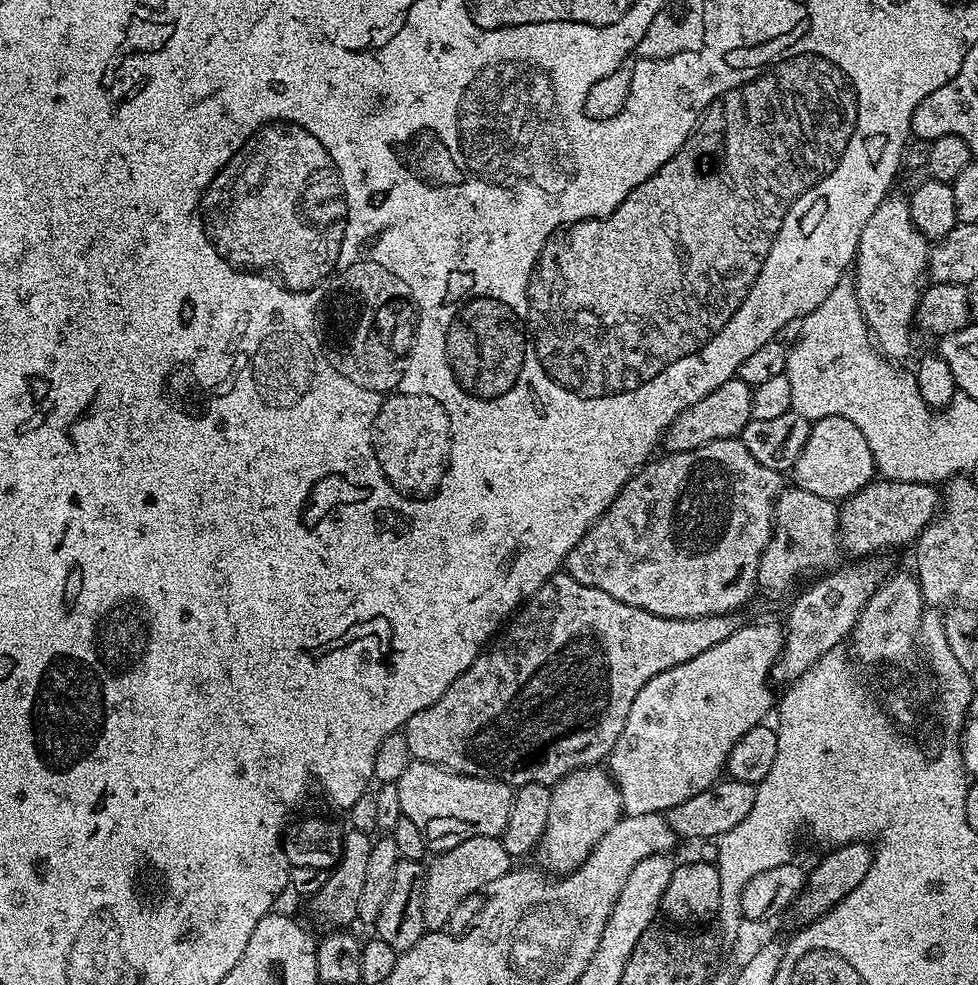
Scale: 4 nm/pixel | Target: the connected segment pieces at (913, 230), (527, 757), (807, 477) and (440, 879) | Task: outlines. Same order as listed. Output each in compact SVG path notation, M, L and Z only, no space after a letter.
M889 195L880 203L878 210L870 214L870 222L866 222L856 247L854 261L854 283L862 318L876 347L880 349L880 355L889 361L901 362L912 348L916 305L920 302L929 268L928 237L921 234L918 226L914 226L907 199L903 195Z
M557 574L551 576L535 596L531 597L507 621L506 627L485 647L476 657L471 666L457 678L426 710L418 710L403 726L403 734L410 745L410 754L414 760L425 760L431 764L440 764L443 768L450 768L453 772L462 772L470 776L490 776L503 780L506 784L519 786L538 782L555 786L564 776L569 776L579 768L590 768L599 765L612 753L614 742L618 742L618 734L626 726L626 718L630 714L630 706L634 706L634 698L638 698L638 690L650 682L652 676L662 674L682 662L690 662L690 658L698 658L706 650L718 646L730 634L734 634L738 627L735 615L704 616L701 620L679 620L678 618L662 618L658 614L650 614L638 606L630 606L626 602L618 602L618 598L610 598L602 590L594 590L594 586L582 586L573 576Z
M821 416L820 421L812 424L810 438L806 438L802 454L798 454L795 483L802 490L810 490L810 494L818 494L818 498L843 502L872 483L876 463L870 454L870 446L866 446L866 438L862 438L862 430L858 430L854 422L841 416Z
M475 836L474 838L466 838L466 842L462 842L458 846L454 846L450 850L441 852L431 857L432 865L427 865L424 873L424 927L430 932L442 932L449 927L448 919L455 914L460 908L460 903L467 896L472 896L475 892L487 889L498 878L502 878L513 867L513 857L508 855L503 839L494 836Z

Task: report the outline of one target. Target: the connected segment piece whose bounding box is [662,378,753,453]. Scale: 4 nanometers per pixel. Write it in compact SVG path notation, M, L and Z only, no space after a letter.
M733 378L722 382L718 390L710 390L706 398L698 398L694 406L682 410L670 427L664 429L662 448L665 453L698 450L698 446L706 446L710 442L731 440L739 437L740 431L747 426L752 418L753 385Z

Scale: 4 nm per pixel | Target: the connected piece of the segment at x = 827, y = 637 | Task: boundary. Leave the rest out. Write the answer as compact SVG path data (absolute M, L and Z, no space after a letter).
M862 560L854 562L852 566L846 566L840 570L835 569L825 576L819 577L818 582L806 589L794 602L792 609L788 612L788 628L786 624L786 635L784 637L783 649L774 665L774 676L784 682L798 679L806 670L810 670L820 656L828 652L835 652L841 647L840 643L847 641L852 635L852 627L860 619L865 604L883 583L884 574L870 566L869 561Z

